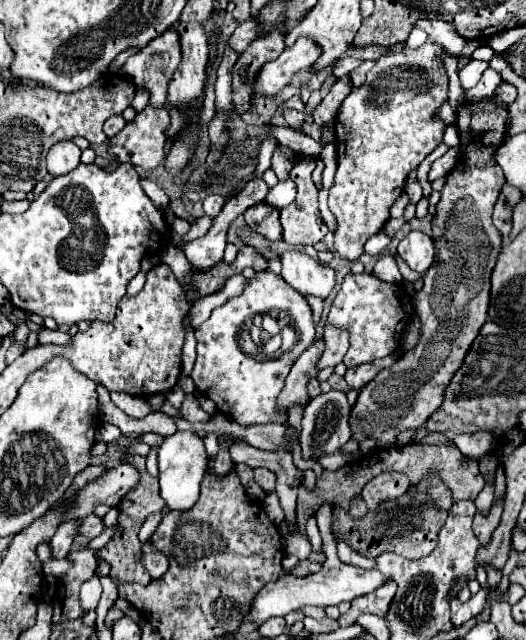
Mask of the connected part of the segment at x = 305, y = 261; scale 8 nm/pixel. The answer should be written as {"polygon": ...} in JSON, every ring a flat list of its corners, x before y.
{"polygon":[[287,251,281,255,281,277,299,293,325,299,335,287,335,271,307,253]]}

